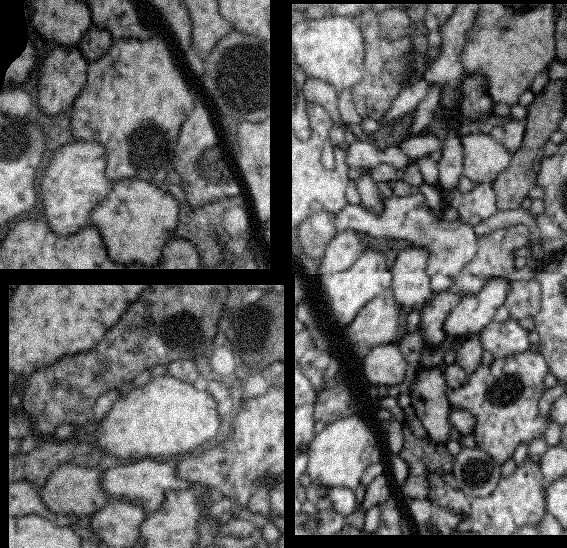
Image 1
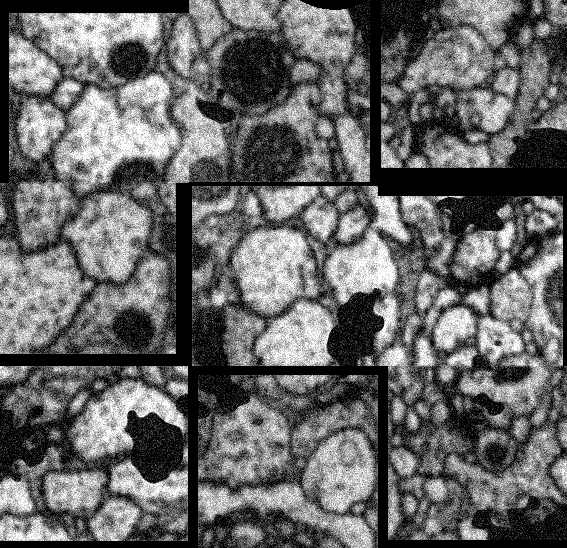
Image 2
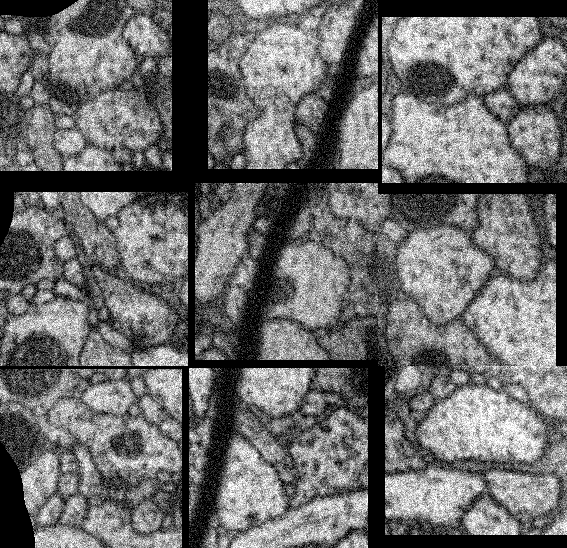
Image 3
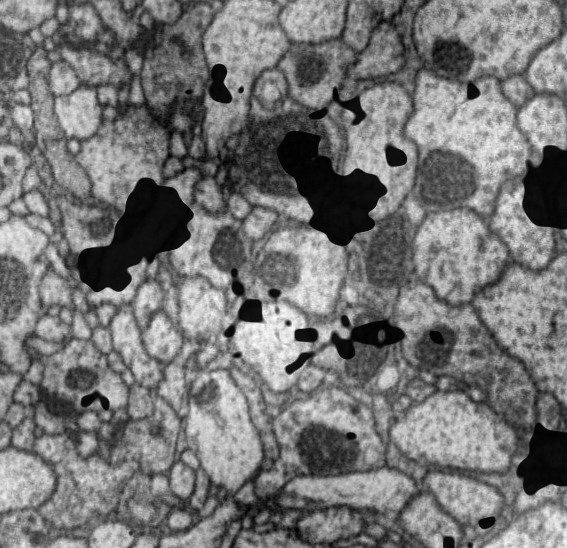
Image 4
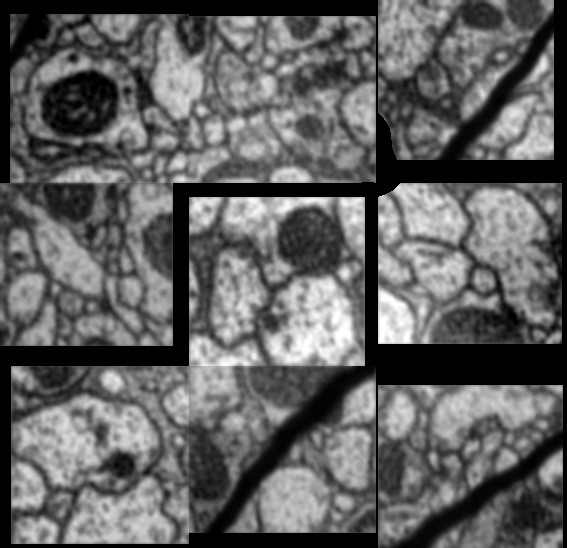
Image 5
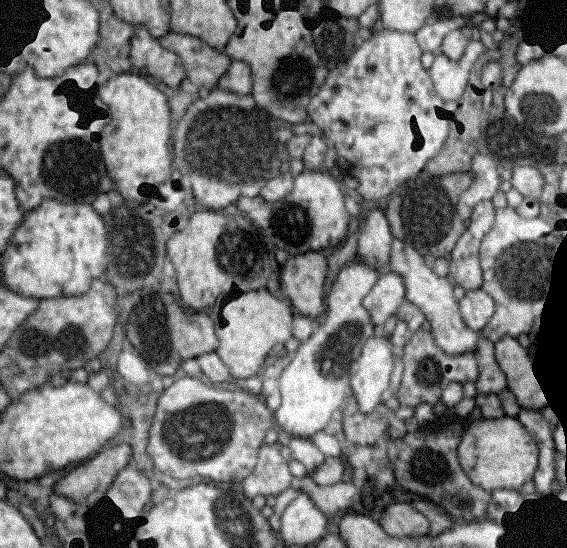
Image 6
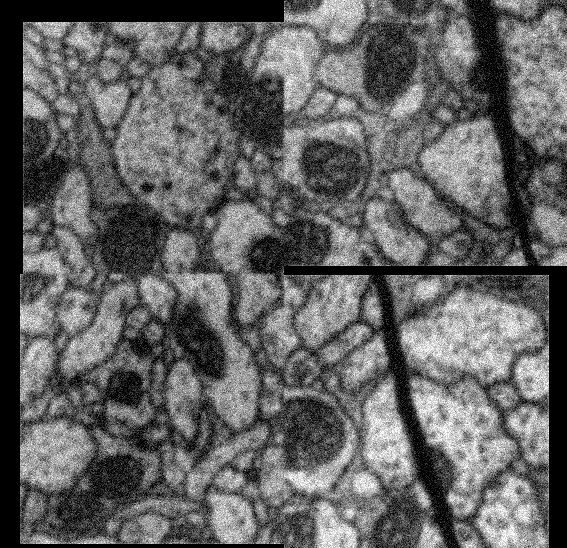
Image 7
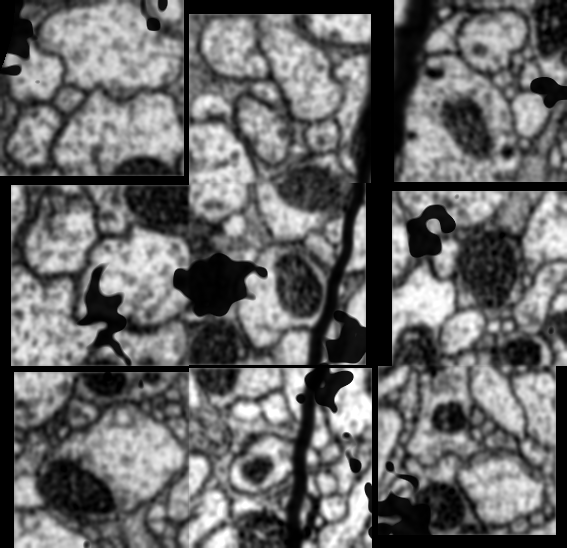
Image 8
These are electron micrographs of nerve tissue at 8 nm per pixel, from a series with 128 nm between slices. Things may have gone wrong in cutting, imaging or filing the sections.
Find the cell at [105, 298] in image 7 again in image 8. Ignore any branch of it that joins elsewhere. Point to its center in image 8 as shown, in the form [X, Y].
[491, 392]

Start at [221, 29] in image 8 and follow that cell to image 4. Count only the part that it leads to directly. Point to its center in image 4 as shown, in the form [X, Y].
[378, 1]

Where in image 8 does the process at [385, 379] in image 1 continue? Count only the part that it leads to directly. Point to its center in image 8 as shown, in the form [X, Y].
[462, 332]

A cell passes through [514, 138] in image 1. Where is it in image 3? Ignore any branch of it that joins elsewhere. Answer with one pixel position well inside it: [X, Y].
[69, 142]

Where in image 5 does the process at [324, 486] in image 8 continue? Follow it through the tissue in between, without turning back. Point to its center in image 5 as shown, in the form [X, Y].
[192, 128]

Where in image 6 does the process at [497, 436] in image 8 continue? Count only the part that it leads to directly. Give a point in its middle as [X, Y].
[491, 408]

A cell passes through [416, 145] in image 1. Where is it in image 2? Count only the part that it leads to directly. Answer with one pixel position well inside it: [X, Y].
[448, 98]

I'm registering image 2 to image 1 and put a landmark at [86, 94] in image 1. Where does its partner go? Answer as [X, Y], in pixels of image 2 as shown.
[70, 136]

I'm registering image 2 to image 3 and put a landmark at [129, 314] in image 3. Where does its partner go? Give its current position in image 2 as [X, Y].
[476, 256]

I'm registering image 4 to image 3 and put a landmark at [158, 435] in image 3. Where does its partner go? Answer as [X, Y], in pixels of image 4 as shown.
[102, 371]

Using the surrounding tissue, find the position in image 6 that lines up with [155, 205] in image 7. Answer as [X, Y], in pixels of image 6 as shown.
[400, 171]

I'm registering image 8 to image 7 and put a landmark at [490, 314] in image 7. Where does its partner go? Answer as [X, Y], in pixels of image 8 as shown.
[100, 16]

